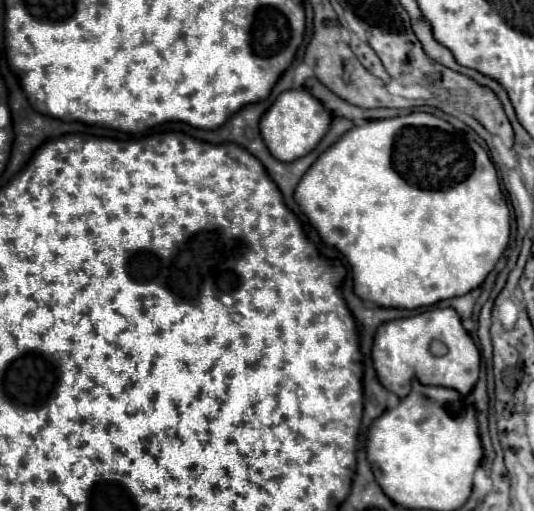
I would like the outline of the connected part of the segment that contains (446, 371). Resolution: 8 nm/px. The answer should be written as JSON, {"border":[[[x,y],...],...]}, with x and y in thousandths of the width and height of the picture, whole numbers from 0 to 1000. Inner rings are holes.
{"border":[[[809,603],[779,618],[719,630],[700,658],[697,712],[708,748],[745,779],[764,775],[775,740],[794,755],[831,755],[876,771],[899,736],[899,689],[846,603]],[[813,665],[831,669],[839,693],[813,697],[801,681]]]}

